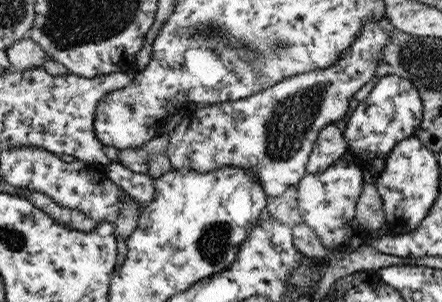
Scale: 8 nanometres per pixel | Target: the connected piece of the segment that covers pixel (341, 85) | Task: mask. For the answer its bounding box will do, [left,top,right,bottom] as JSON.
[163,16,394,197]

